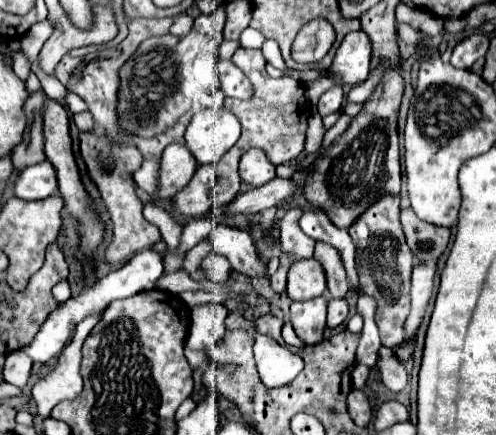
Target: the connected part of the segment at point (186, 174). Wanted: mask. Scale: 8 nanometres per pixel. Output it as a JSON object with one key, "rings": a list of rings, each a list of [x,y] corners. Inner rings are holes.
{"rings":[[[172,143],[164,149],[160,159],[160,201],[172,199],[196,173],[196,159],[182,143]]]}

